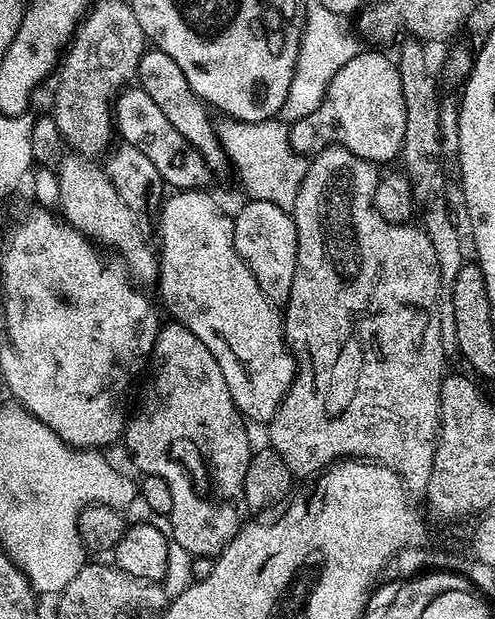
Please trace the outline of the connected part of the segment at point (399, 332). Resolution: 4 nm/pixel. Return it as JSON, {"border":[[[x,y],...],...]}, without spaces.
{"border":[[[336,145],[326,146],[322,151],[318,152],[308,162],[307,172],[305,173],[304,180],[301,181],[300,191],[296,195],[295,207],[293,210],[293,218],[295,220],[295,228],[297,229],[297,269],[293,273],[293,287],[289,289],[289,297],[285,306],[282,308],[281,314],[283,317],[283,335],[287,339],[287,346],[292,355],[295,357],[295,379],[291,383],[291,388],[288,389],[286,397],[279,402],[277,413],[269,424],[271,430],[271,439],[269,439],[269,446],[278,453],[285,461],[285,465],[289,465],[292,476],[296,480],[307,479],[318,476],[320,473],[327,470],[332,463],[338,463],[340,459],[365,459],[374,461],[376,463],[384,463],[386,467],[392,467],[398,473],[400,479],[403,481],[404,487],[408,492],[415,497],[426,496],[427,486],[429,485],[429,477],[433,473],[433,457],[435,456],[435,446],[439,444],[439,398],[441,397],[441,385],[443,384],[443,377],[445,374],[445,360],[443,357],[443,337],[445,328],[443,323],[439,320],[439,282],[441,276],[439,274],[439,266],[437,265],[437,253],[433,253],[433,245],[431,239],[428,237],[426,230],[422,226],[411,227],[410,222],[406,223],[390,223],[385,221],[385,217],[381,217],[381,213],[377,213],[377,209],[373,205],[373,193],[377,189],[379,180],[381,178],[381,171],[376,164],[371,163],[369,160],[363,160],[357,156],[356,153],[350,152],[345,147]]]}

